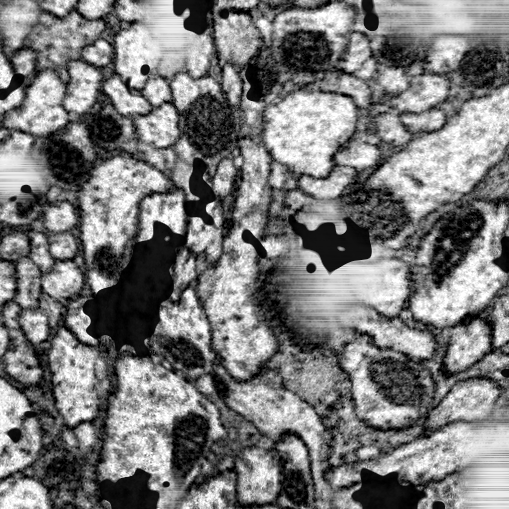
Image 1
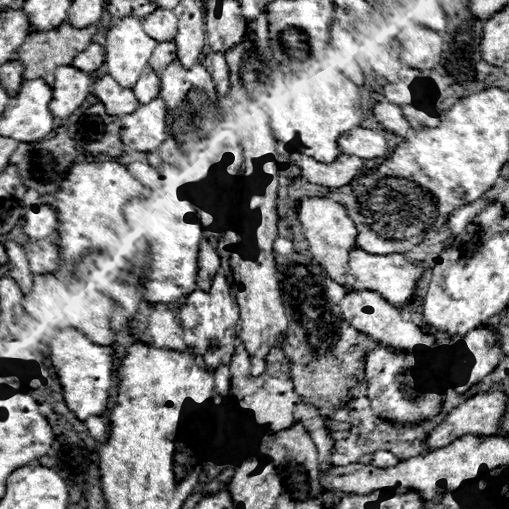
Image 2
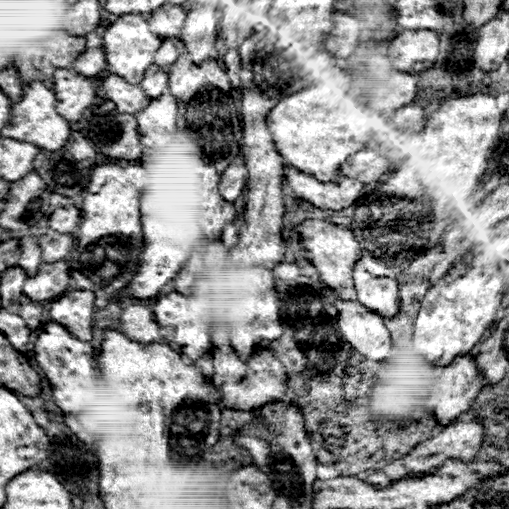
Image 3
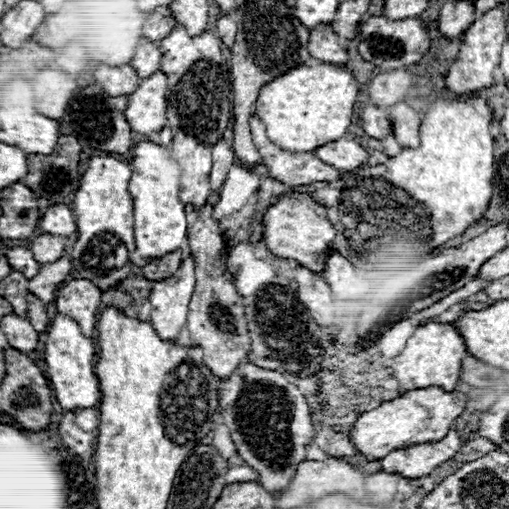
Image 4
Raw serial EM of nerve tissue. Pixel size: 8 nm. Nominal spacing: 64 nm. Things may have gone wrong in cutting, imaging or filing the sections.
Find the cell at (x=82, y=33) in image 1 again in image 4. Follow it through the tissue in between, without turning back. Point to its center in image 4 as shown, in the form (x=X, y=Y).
(x=24, y=63)

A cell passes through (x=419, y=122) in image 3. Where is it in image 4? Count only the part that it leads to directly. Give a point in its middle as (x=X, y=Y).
(x=406, y=123)

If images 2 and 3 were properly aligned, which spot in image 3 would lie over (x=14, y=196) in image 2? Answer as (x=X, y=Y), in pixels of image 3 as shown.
(x=42, y=195)

